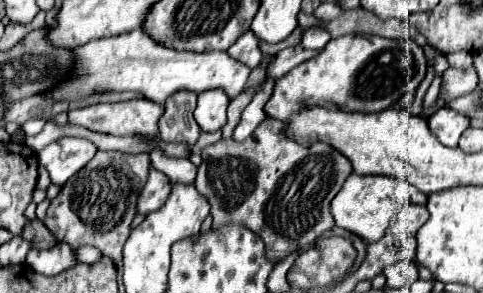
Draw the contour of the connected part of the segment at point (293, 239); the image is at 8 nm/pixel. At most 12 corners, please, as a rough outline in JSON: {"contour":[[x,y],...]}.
{"contour":[[268,117],[202,151],[212,229],[242,225],[274,265],[334,227],[352,173]]}

